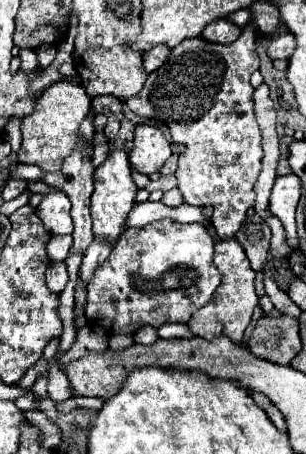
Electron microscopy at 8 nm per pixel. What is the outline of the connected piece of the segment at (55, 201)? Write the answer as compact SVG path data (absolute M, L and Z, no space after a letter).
M52 191L36 209L44 227L52 235L70 235L72 217L70 217L70 199L62 191Z

